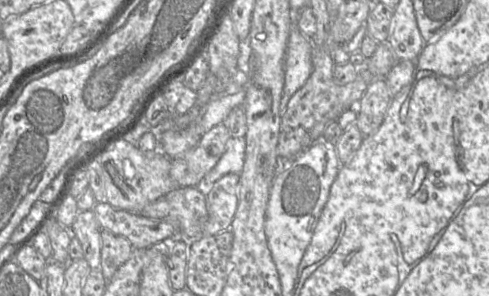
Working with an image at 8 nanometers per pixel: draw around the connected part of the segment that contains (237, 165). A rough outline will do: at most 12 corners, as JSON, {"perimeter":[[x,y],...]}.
{"perimeter":[[230,137],[218,163],[199,182],[207,195],[228,173],[241,174],[245,137]]}

